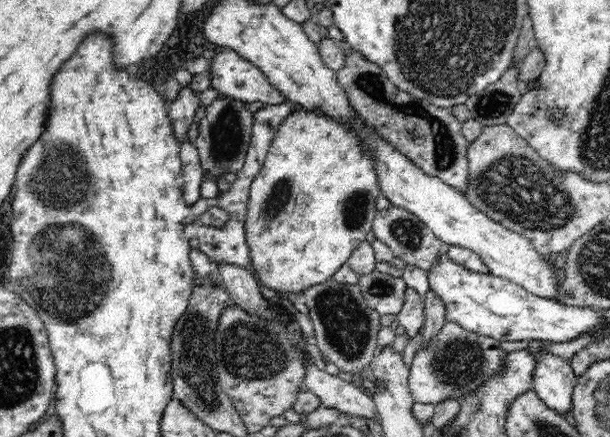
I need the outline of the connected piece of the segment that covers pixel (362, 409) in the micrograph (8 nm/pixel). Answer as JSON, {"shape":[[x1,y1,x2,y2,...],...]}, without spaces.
{"shape":[[306,361,303,389,313,392,323,406,358,417,377,417,377,410,368,387,360,387,345,376,330,375]]}

